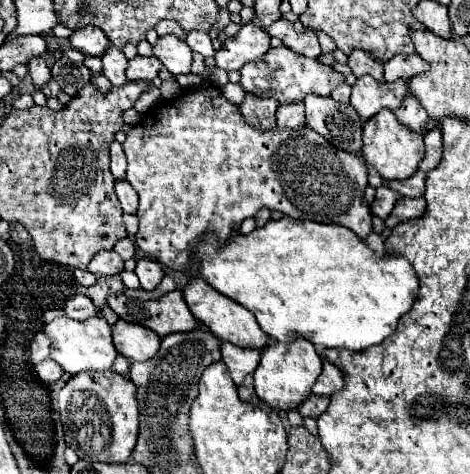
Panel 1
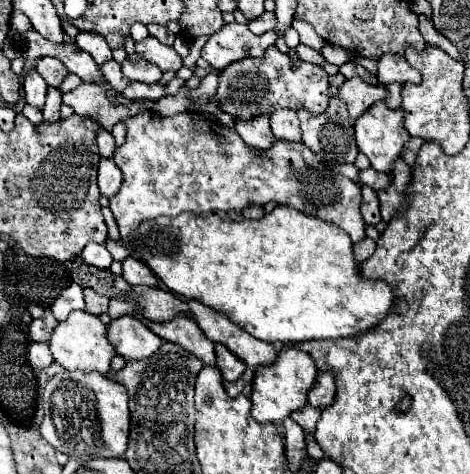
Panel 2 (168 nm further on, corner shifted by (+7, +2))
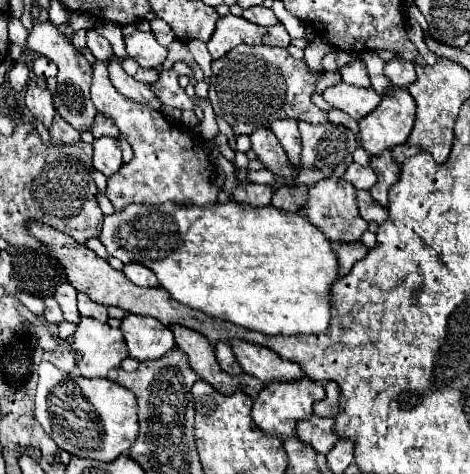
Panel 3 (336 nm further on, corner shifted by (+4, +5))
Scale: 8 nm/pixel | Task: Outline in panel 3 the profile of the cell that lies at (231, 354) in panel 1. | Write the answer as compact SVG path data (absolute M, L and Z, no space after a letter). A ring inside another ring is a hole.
M221 342L221 344L215 344L215 356L217 356L217 362L221 366L221 370L225 370L227 374L241 374L241 366L237 364L235 360L235 354L231 350L229 344Z

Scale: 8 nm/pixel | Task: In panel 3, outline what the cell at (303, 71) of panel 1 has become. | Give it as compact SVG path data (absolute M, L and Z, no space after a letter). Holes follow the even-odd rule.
M241 44L241 46L235 46L231 52L227 52L223 58L211 62L209 102L211 102L211 106L213 106L213 110L215 110L215 114L217 114L219 118L223 118L223 120L233 128L233 132L235 132L237 136L241 136L241 134L247 134L247 136L249 136L249 134L253 134L257 128L269 128L269 126L273 124L273 120L283 120L283 118L305 120L305 122L309 122L309 124L327 124L327 122L329 122L329 120L327 120L327 114L325 114L323 110L319 110L319 108L311 102L311 96L313 96L313 92L315 92L315 84L319 82L319 78L321 78L321 74L313 74L313 72L309 72L307 66L305 66L305 60L297 60L297 58L293 58L285 48L275 48L275 46L247 46L247 44Z

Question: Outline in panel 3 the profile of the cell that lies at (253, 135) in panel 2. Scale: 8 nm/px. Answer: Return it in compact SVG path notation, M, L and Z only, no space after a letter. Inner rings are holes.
M257 130L255 134L251 134L251 150L257 154L257 160L261 160L261 164L275 176L295 182L297 172L287 162L287 156L283 154L283 148L279 146L271 130Z

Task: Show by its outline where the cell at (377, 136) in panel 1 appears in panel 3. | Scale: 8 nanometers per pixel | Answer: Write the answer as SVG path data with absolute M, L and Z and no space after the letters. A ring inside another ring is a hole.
M393 88L381 98L381 104L359 120L361 146L377 156L387 148L405 144L415 122L415 100L407 88Z

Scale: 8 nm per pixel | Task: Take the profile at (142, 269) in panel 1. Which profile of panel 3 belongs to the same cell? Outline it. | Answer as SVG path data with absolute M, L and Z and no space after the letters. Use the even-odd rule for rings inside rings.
M131 262L131 264L127 264L127 266L123 268L123 272L125 272L125 276L127 276L133 284L137 284L137 286L151 286L151 288L153 288L153 286L159 286L155 274L153 274L149 268L141 266L141 264Z

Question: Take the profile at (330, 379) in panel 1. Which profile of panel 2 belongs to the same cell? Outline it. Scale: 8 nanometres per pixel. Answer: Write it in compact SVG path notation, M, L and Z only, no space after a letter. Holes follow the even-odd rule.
M330 371L318 373L316 383L308 391L308 403L314 405L314 407L318 407L318 409L324 409L324 407L328 407L328 403L332 403L334 391L336 391L336 379L334 379L334 375Z

